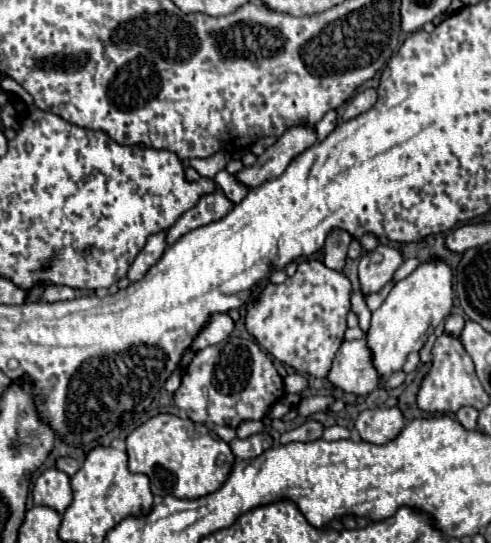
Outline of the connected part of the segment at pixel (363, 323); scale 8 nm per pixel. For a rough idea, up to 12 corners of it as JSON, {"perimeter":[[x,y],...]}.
{"perimeter":[[354,288],[350,302],[352,312],[366,332],[370,326],[370,310],[362,292]]}

